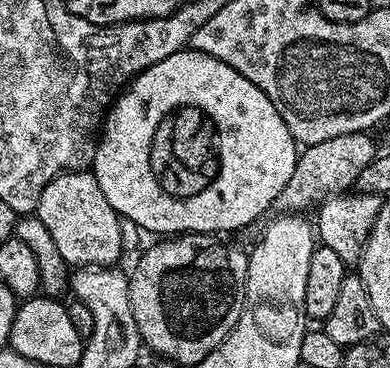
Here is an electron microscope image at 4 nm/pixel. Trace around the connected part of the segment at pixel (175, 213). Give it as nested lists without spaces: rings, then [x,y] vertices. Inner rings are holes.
[[[186,48],[167,56],[167,60],[136,75],[128,83],[124,93],[114,101],[104,117],[91,173],[97,179],[99,188],[103,188],[103,196],[107,196],[107,204],[111,204],[111,208],[115,208],[117,215],[126,223],[134,222],[135,225],[142,226],[153,234],[161,234],[157,236],[221,236],[224,230],[241,230],[244,226],[251,225],[269,205],[272,207],[276,203],[277,197],[291,180],[291,172],[295,172],[298,153],[297,139],[287,128],[275,104],[258,86],[251,84],[247,76],[243,76],[223,60]]]

